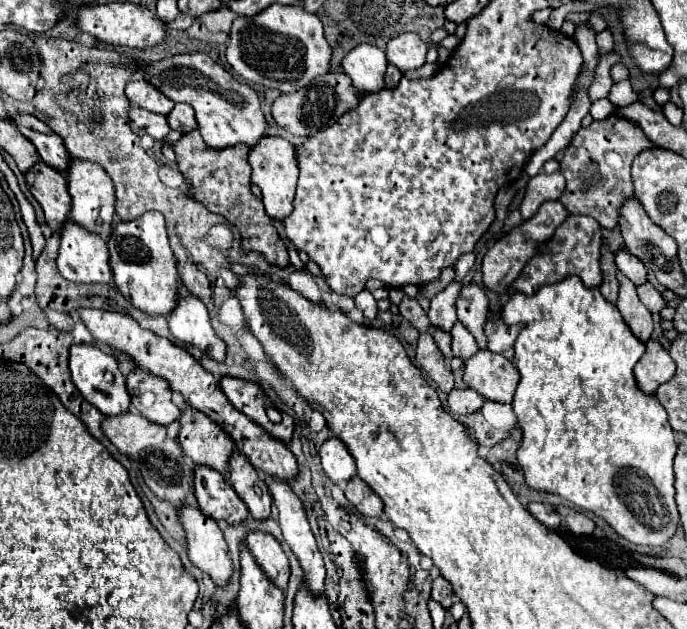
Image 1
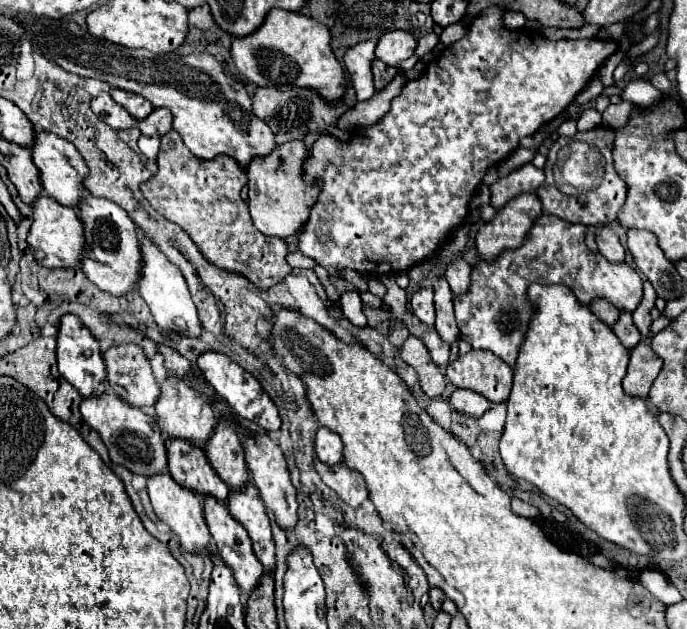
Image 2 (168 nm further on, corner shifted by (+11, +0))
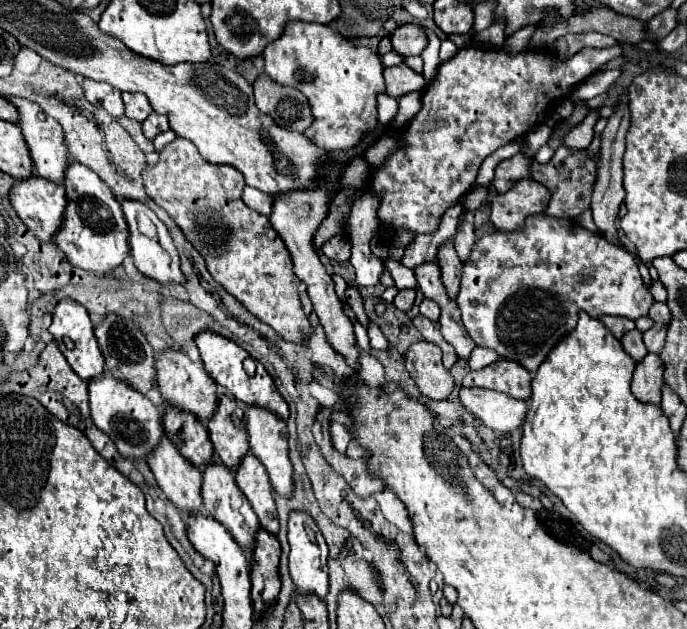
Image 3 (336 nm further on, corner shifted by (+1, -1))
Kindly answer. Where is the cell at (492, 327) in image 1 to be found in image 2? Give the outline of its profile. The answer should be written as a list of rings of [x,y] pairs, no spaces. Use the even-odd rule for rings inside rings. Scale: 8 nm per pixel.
[[[540,215],[530,229],[524,245],[514,251],[504,251],[494,263],[480,261],[472,271],[470,291],[454,301],[456,321],[474,349],[488,349],[510,367],[516,361],[532,305],[528,305],[526,289],[530,283],[562,283],[574,289],[580,303],[590,303],[594,297],[606,297],[618,309],[634,311],[642,299],[642,279],[626,263],[610,263],[602,255],[592,253],[586,243],[586,227],[580,223],[562,221],[560,217]]]

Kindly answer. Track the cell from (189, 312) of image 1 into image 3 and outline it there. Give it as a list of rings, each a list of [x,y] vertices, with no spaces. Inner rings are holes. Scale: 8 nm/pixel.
[[[120,198],[120,206],[130,230],[128,236],[128,246],[130,246],[130,254],[134,258],[134,266],[148,278],[160,282],[160,284],[168,284],[168,282],[176,282],[176,284],[184,284],[184,274],[180,272],[180,258],[178,252],[174,248],[174,242],[166,230],[166,226],[160,222],[160,218],[142,202],[138,200],[130,200],[130,198]]]

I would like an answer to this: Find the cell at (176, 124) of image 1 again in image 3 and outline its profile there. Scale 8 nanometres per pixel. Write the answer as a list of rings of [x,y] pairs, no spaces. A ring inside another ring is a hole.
[[[150,114],[146,118],[146,122],[142,122],[142,132],[146,138],[156,138],[160,132],[166,132],[170,126],[168,126],[168,118],[162,116],[162,114]]]

